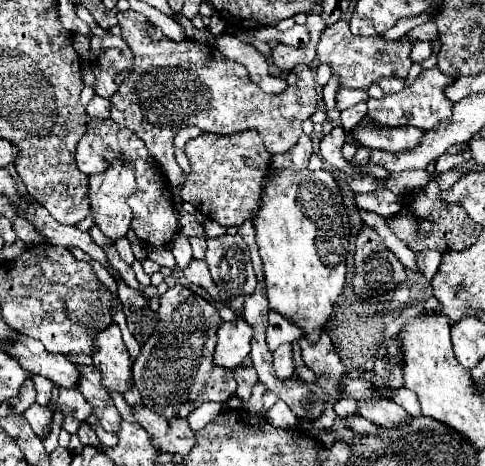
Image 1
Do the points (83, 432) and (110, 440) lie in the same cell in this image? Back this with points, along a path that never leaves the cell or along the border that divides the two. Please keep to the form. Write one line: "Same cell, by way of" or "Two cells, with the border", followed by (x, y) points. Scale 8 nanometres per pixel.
Two cells, with the border (87, 420), (87, 422), (90, 422), (92, 424), (92, 427), (94, 428), (94, 431), (96, 432), (98, 439), (100, 440), (101, 446)

